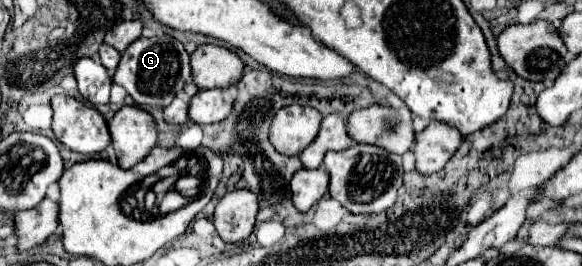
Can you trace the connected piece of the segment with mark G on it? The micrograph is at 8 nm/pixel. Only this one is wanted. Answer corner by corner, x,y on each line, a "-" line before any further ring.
169,34
153,36
153,38
139,38
135,40
125,52
113,76
113,82
123,86
127,94
139,106
167,106
177,92
183,90
185,82
191,78
189,54
185,52
183,44

